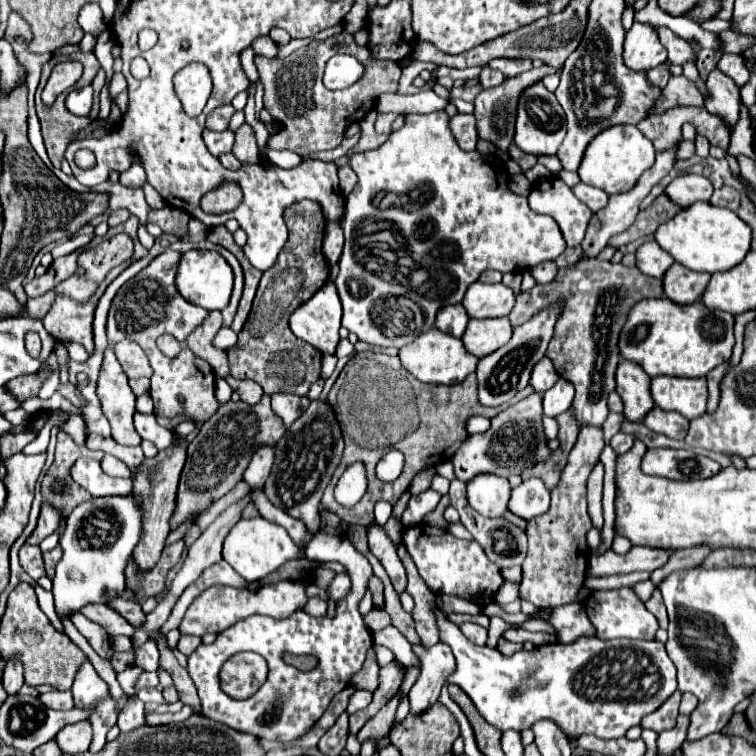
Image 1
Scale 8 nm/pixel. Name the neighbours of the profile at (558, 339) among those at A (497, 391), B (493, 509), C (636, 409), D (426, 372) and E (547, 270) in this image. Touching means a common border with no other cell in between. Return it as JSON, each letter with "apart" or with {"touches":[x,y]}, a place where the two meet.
{"A":{"touches":[553,324]},"B":"apart","C":{"touches":[615,375]},"D":"apart","E":{"touches":[550,281]}}

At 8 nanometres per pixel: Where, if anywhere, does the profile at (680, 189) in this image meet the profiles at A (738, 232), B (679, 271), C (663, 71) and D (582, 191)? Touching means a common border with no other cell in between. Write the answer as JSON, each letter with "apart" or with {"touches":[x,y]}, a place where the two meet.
{"A":{"touches":[695,202]},"B":"apart","C":"apart","D":"apart"}

